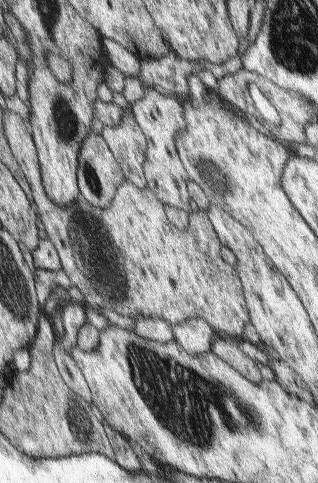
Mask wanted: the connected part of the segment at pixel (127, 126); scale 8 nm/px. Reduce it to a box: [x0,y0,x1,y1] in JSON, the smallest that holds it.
[102,109,147,188]

